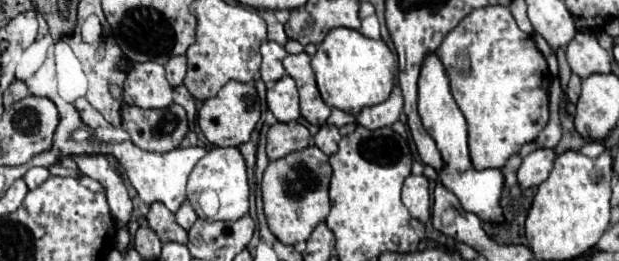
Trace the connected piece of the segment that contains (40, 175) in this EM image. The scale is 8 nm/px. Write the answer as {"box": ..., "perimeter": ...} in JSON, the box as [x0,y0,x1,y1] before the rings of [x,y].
{"box":[23,167,49,189],"perimeter":[[[33,167],[33,169],[29,171],[29,175],[23,177],[23,181],[25,181],[25,185],[27,185],[29,189],[35,189],[35,187],[39,187],[47,177],[49,177],[49,171],[47,171],[45,167]]]}

